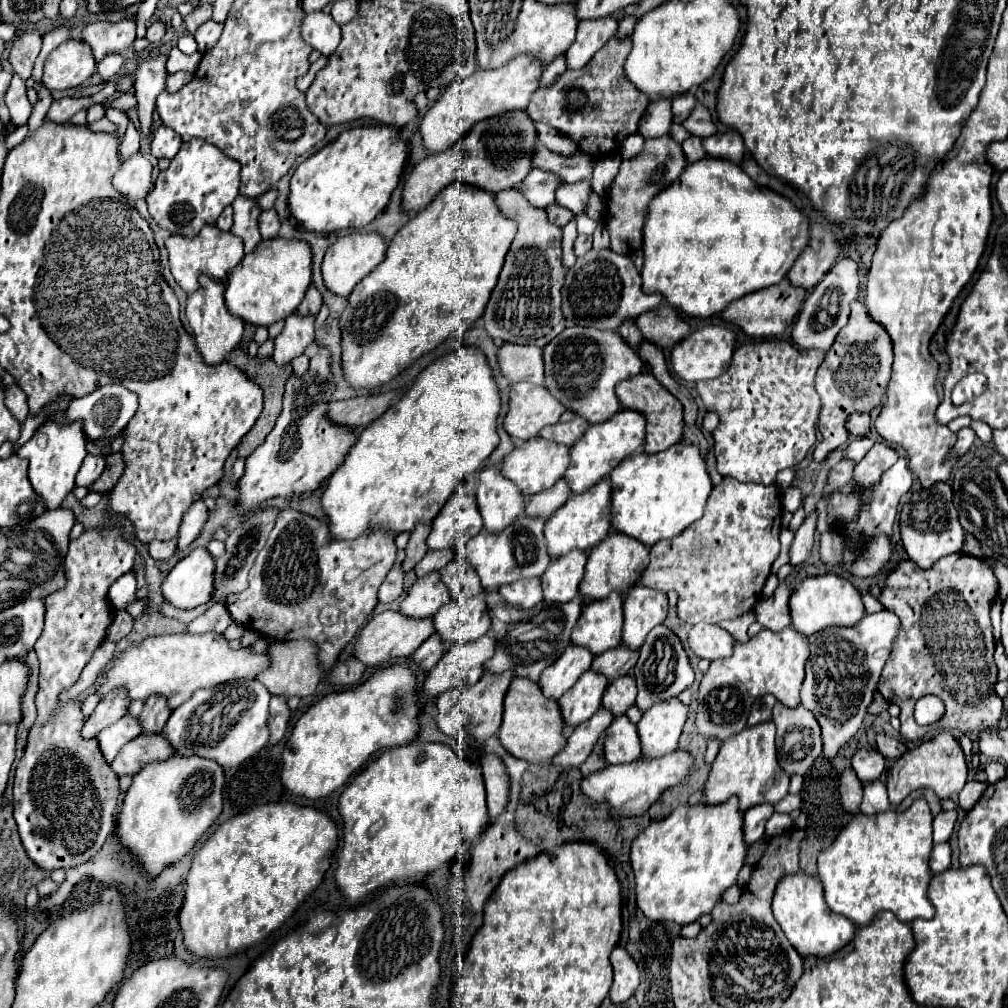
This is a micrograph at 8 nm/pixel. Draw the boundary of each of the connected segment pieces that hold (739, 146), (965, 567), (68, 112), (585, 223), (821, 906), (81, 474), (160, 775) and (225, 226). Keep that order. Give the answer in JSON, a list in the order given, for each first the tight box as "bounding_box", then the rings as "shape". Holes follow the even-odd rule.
[{"bounding_box":[704,129,744,163],"shape":[[[728,129],[724,133],[716,133],[704,139],[704,149],[710,157],[732,159],[734,163],[740,163],[744,157],[744,139],[738,131]]]},{"bounding_box":[878,553,1004,741],"shape":[[[966,553],[948,555],[946,559],[940,559],[940,563],[936,563],[936,567],[932,569],[920,569],[912,561],[904,561],[894,571],[888,573],[886,585],[880,595],[880,603],[888,611],[900,617],[902,629],[892,647],[892,655],[880,675],[878,691],[886,701],[896,703],[900,707],[900,723],[902,723],[900,733],[904,739],[920,741],[936,729],[958,729],[962,733],[994,729],[1000,723],[1004,705],[1002,705],[1002,699],[994,693],[994,687],[998,683],[998,669],[994,663],[994,635],[992,635],[992,623],[990,623],[990,609],[998,595],[998,587],[1000,585],[992,565]],[[938,593],[942,593],[942,605],[930,605],[928,615],[922,615],[922,609]],[[930,693],[942,699],[946,711],[942,719],[936,721],[934,725],[920,727],[914,721],[914,705],[920,697]]]},{"bounding_box":[48,97,94,123],"shape":[[[60,97],[52,101],[52,107],[48,111],[48,119],[54,123],[68,123],[74,113],[80,109],[88,109],[94,105],[92,97]]]},{"bounding_box":[575,213,598,235],"shape":[[[585,213],[575,216],[578,234],[593,235],[598,222],[589,218]]]},{"bounding_box":[772,871,856,957],"shape":[[[798,871],[796,875],[786,875],[780,885],[776,887],[774,903],[772,903],[774,919],[782,927],[784,935],[788,941],[796,947],[800,957],[828,957],[846,947],[854,935],[856,935],[856,925],[850,919],[844,919],[832,911],[828,911],[828,905],[824,903],[824,893],[822,893],[822,883],[818,877],[804,875]]]},{"bounding_box":[76,455,106,487],"shape":[[[88,455],[76,475],[78,487],[90,487],[106,469],[106,457],[104,455]]]},{"bounding_box":[116,755,224,877],"shape":[[[172,755],[166,761],[148,763],[134,777],[118,813],[116,831],[120,841],[140,859],[150,877],[158,875],[166,865],[180,861],[192,851],[194,843],[218,819],[222,813],[222,789],[224,771],[212,759]]]},{"bounding_box":[216,205,234,231],"shape":[[[228,205],[224,211],[222,211],[222,215],[218,217],[218,221],[216,221],[216,227],[220,227],[222,231],[228,231],[230,227],[232,227],[232,223],[234,223],[234,209]]]}]

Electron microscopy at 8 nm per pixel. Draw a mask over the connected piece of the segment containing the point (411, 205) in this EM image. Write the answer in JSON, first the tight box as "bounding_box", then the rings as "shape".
{"bounding_box":[402,111,538,211],"shape":[[[506,111],[502,115],[478,121],[454,147],[428,155],[424,161],[412,167],[404,185],[402,207],[406,211],[424,209],[452,181],[464,181],[490,193],[518,187],[534,169],[536,145],[538,133],[528,111]]]}

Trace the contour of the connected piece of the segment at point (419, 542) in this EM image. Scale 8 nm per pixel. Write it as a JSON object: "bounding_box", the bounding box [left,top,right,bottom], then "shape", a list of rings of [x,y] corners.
{"bounding_box":[402,525,430,571],"shape":[[[416,525],[412,535],[410,535],[410,541],[406,545],[406,559],[402,563],[404,571],[410,571],[416,567],[416,563],[426,555],[428,551],[428,545],[426,545],[426,539],[430,535],[430,525]]]}

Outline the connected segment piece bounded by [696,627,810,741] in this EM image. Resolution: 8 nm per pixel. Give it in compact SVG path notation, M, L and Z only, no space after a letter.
M792 627L772 633L760 631L748 643L736 643L734 653L726 659L716 659L704 673L700 683L700 705L696 715L696 733L718 737L720 741L740 733L746 727L746 711L756 697L774 695L786 707L800 703L800 687L806 675L806 661L810 657L810 643Z

